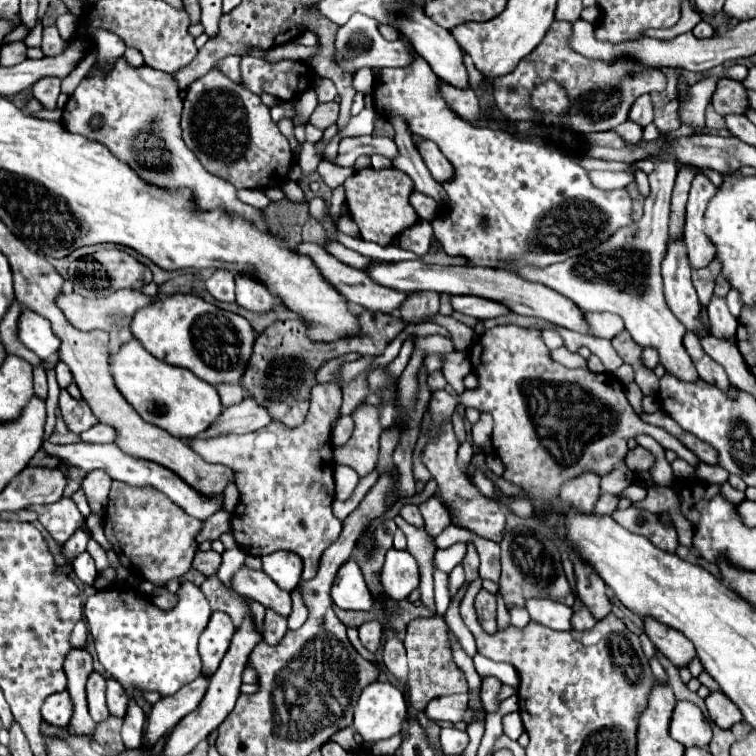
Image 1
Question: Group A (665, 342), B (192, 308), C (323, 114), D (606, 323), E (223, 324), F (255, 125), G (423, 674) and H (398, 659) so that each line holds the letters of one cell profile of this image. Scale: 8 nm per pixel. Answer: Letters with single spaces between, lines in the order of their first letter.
A
B E
C
D
F
G
H

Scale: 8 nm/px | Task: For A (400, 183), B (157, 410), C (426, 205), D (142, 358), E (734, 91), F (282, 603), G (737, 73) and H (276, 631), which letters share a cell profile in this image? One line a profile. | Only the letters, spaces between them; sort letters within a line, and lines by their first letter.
A
B D
C
E
F
G
H

